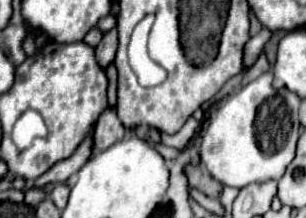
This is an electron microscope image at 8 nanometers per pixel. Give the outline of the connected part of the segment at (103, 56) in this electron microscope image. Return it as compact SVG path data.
M117 29L109 31L107 35L103 35L101 43L95 47L95 57L97 57L97 63L107 69L113 59L115 59L115 51L117 51Z

